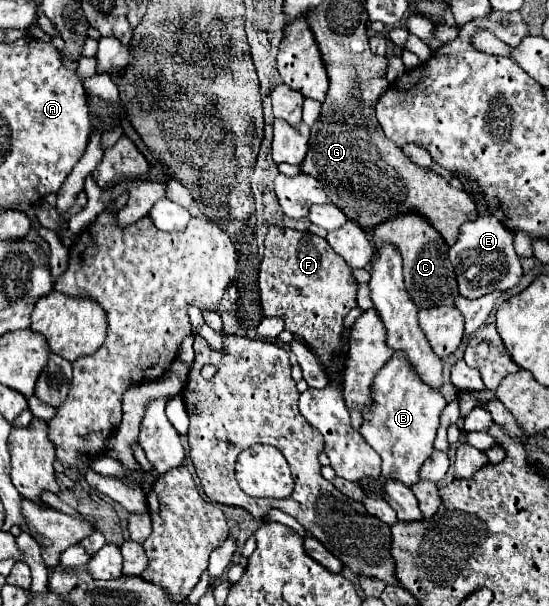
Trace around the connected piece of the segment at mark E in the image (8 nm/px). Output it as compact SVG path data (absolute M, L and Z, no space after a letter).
M481 214L477 220L467 222L459 230L457 242L449 248L449 260L455 268L459 294L475 300L495 290L505 292L521 280L521 262L513 250L513 234L489 214Z

